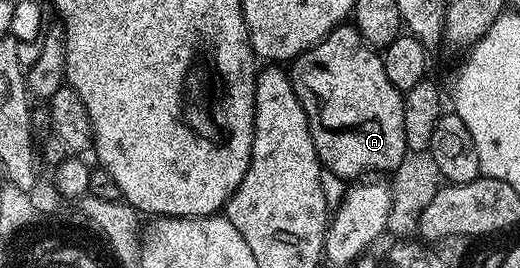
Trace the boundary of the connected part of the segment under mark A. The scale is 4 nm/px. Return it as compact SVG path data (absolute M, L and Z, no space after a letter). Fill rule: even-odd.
M342 23L334 27L318 45L311 46L306 53L293 58L288 75L295 95L307 115L317 158L327 166L328 172L330 169L337 177L361 179L366 175L385 175L381 173L388 174L401 166L402 159L407 156L403 135L405 98L393 86L391 79L387 79L381 53L361 38L356 25Z

